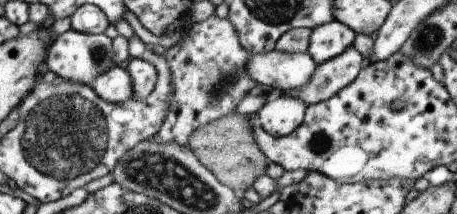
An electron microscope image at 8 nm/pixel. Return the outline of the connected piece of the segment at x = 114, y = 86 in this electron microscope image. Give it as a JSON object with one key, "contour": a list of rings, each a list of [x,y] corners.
{"contour":[[[116,65],[94,77],[88,86],[99,98],[108,103],[117,104],[133,99],[128,70]]]}

